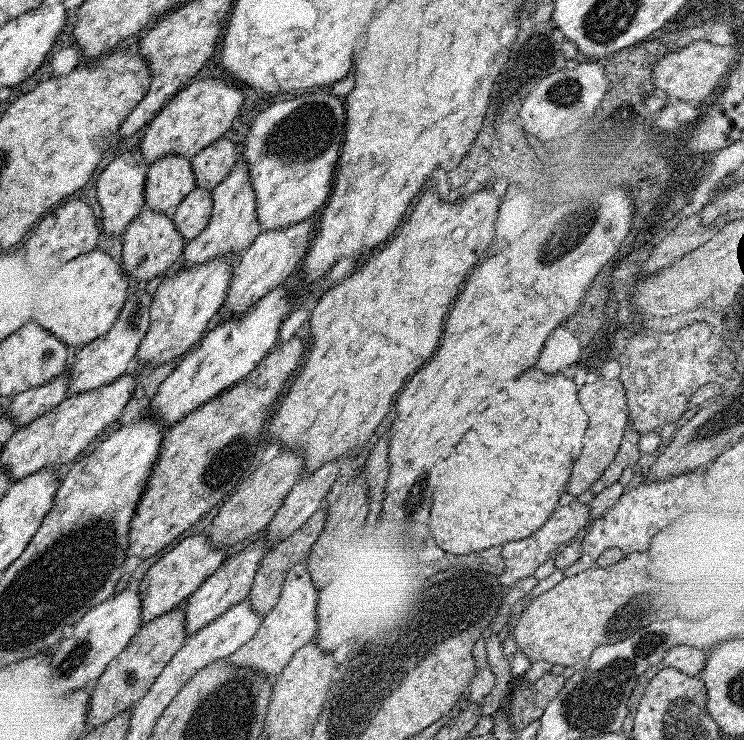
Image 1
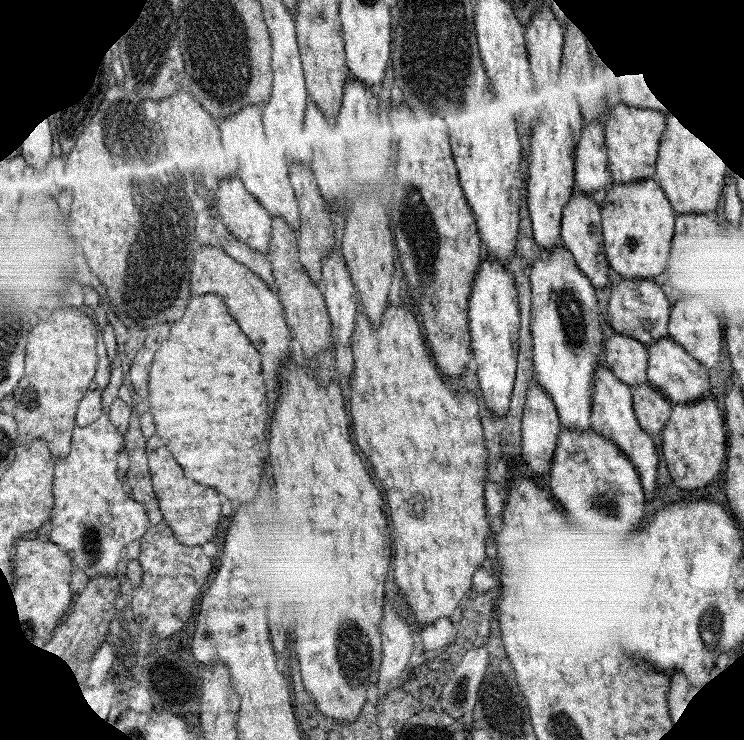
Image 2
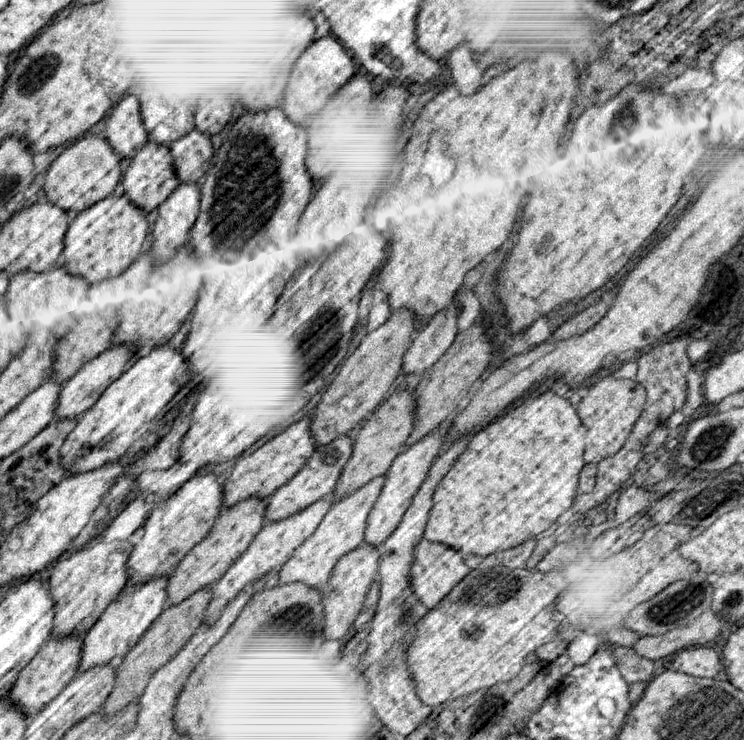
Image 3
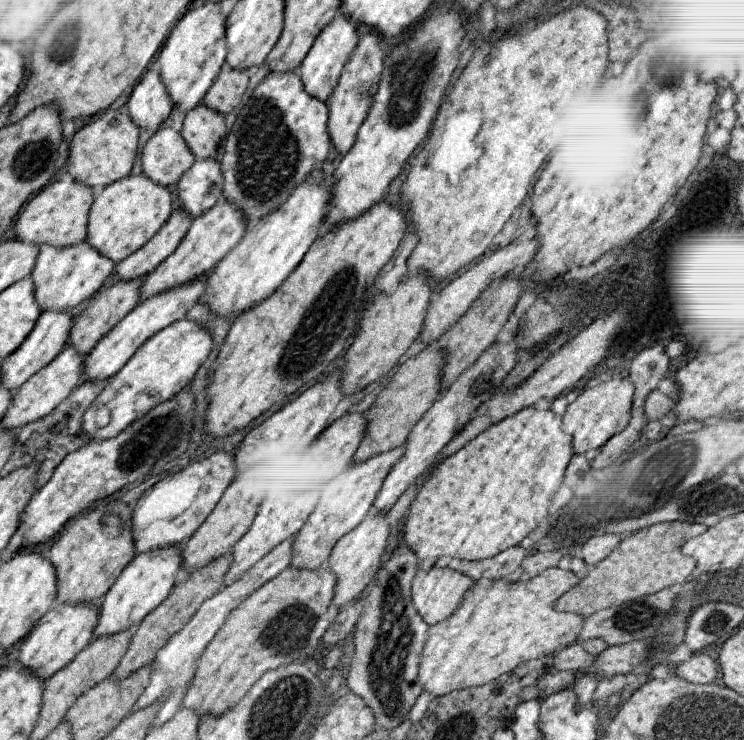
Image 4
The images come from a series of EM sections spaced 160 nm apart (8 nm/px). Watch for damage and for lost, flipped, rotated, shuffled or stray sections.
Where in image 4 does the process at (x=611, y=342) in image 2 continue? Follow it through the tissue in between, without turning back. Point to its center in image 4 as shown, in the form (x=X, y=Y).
(x=202, y=128)

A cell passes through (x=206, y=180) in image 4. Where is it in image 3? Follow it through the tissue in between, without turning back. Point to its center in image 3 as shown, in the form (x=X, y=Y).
(x=175, y=219)

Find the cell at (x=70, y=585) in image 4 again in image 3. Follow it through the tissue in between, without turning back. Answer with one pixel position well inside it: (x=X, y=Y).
(x=82, y=586)

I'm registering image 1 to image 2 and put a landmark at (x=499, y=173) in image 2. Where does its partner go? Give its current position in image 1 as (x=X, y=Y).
(x=148, y=417)

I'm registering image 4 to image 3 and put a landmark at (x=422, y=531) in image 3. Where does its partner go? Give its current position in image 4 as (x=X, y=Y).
(x=413, y=534)

